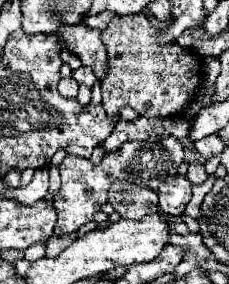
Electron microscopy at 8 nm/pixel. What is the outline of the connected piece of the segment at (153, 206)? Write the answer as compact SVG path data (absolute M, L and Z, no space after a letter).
M114 182L108 192L108 202L128 220L140 220L146 214L158 212L158 194L132 182Z

